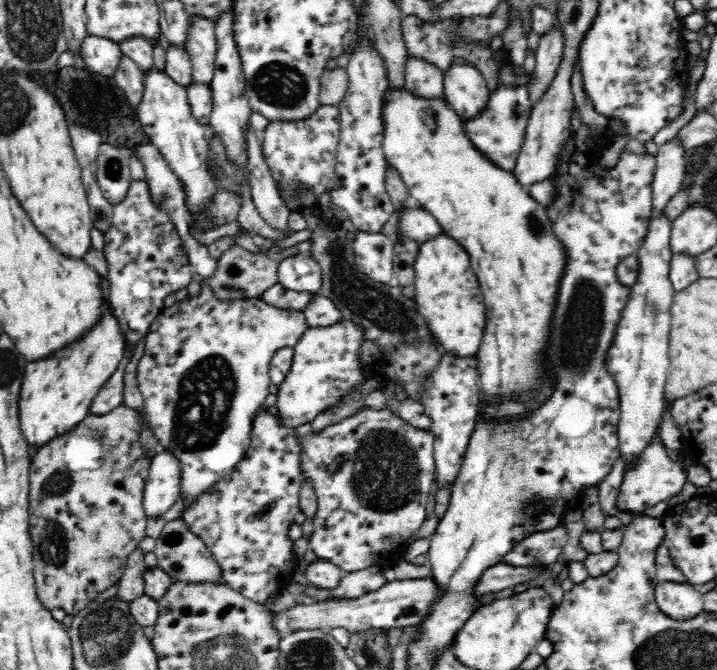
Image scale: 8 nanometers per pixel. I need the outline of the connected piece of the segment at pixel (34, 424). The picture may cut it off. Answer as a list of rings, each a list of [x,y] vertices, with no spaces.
[[[106,301],[104,302],[104,314],[101,315],[99,322],[90,328],[90,333],[82,341],[66,346],[64,350],[52,354],[50,358],[26,363],[17,403],[19,404],[19,425],[29,446],[40,448],[52,442],[54,438],[60,438],[62,434],[72,432],[86,416],[91,414],[92,401],[110,375],[118,368],[124,356],[124,339],[120,335],[117,322],[109,312],[109,304]]]

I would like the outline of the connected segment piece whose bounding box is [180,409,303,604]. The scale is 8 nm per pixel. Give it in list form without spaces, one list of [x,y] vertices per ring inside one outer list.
[[[265,409],[260,410],[254,418],[250,446],[245,450],[244,458],[228,477],[218,480],[212,488],[208,488],[180,516],[188,530],[206,544],[212,559],[222,568],[225,583],[259,604],[263,604],[276,591],[287,588],[298,569],[299,561],[293,552],[294,542],[290,539],[289,530],[299,511],[299,494],[303,482],[299,467],[299,437],[294,428],[280,426],[274,415],[269,415]]]

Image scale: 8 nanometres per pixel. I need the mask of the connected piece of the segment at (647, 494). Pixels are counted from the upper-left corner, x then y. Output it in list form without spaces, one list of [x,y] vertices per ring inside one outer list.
[[[659,426],[654,434],[649,443],[646,443],[637,454],[633,464],[625,467],[615,498],[615,507],[619,514],[644,515],[652,506],[668,501],[671,496],[678,494],[687,481],[687,473],[682,468],[682,461],[676,463],[668,457],[668,449],[662,441]]]

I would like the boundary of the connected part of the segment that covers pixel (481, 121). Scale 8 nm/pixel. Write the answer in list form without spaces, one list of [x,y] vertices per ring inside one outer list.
[[[526,86],[517,89],[496,88],[491,94],[488,109],[479,118],[464,123],[468,141],[484,158],[502,170],[513,172],[525,140],[528,118],[533,106]]]

